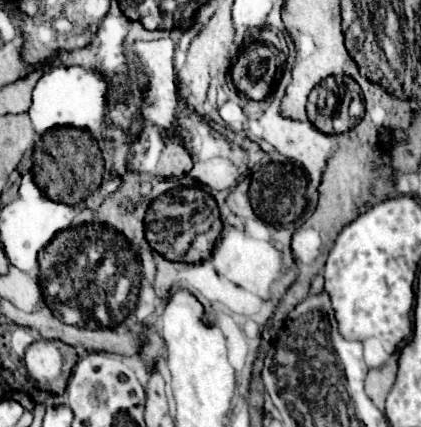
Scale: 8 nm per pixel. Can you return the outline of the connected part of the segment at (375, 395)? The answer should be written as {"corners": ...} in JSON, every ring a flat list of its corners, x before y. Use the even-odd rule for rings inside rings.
{"corners":[[391,357,385,365,371,369,365,379,365,391,381,411,385,411,385,399,395,383,395,377,397,377,397,357]]}

